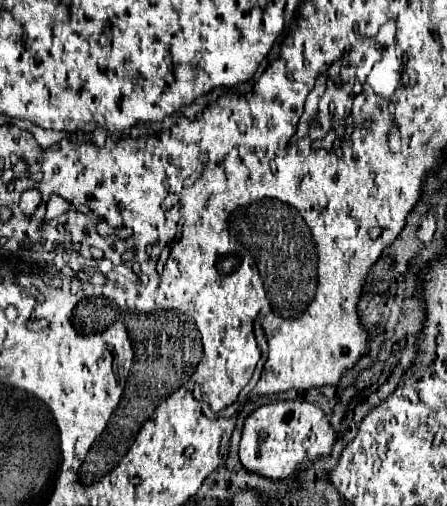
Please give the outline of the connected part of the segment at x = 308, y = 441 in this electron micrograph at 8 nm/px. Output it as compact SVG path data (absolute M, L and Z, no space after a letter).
M302 400L270 402L254 410L244 422L240 462L248 472L258 472L270 478L288 478L306 460L330 454L334 442L336 434L318 406Z

